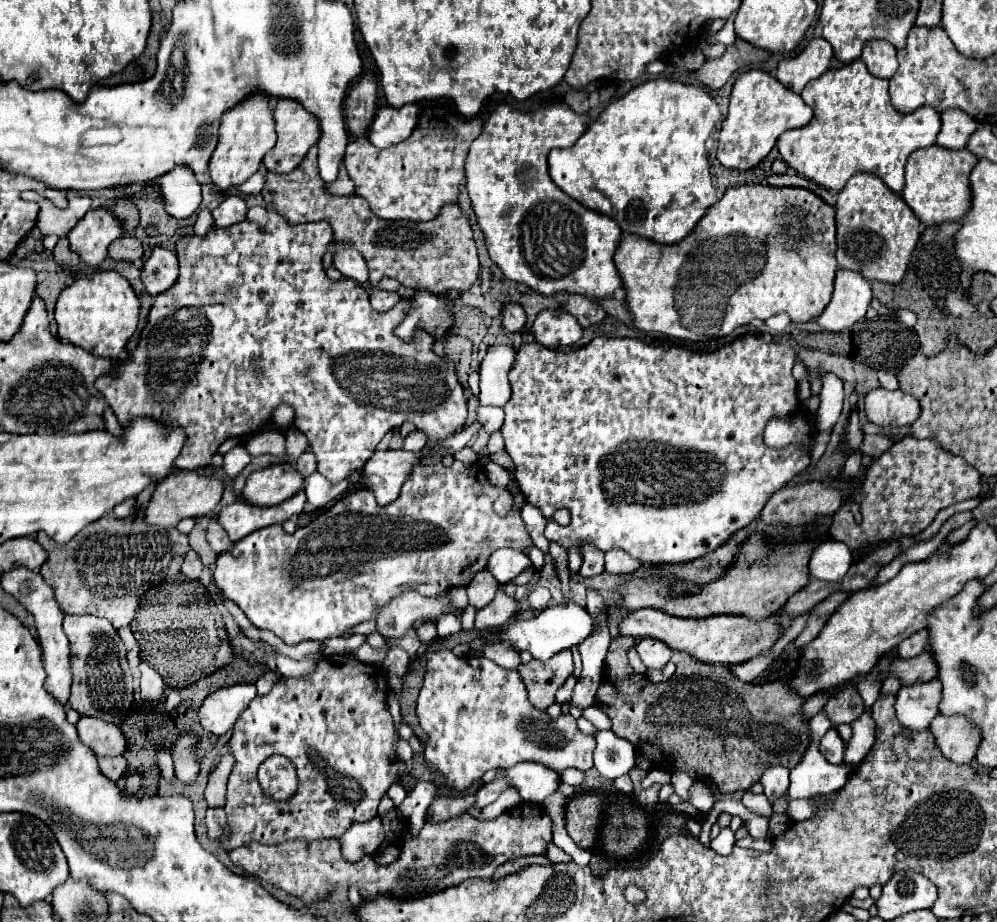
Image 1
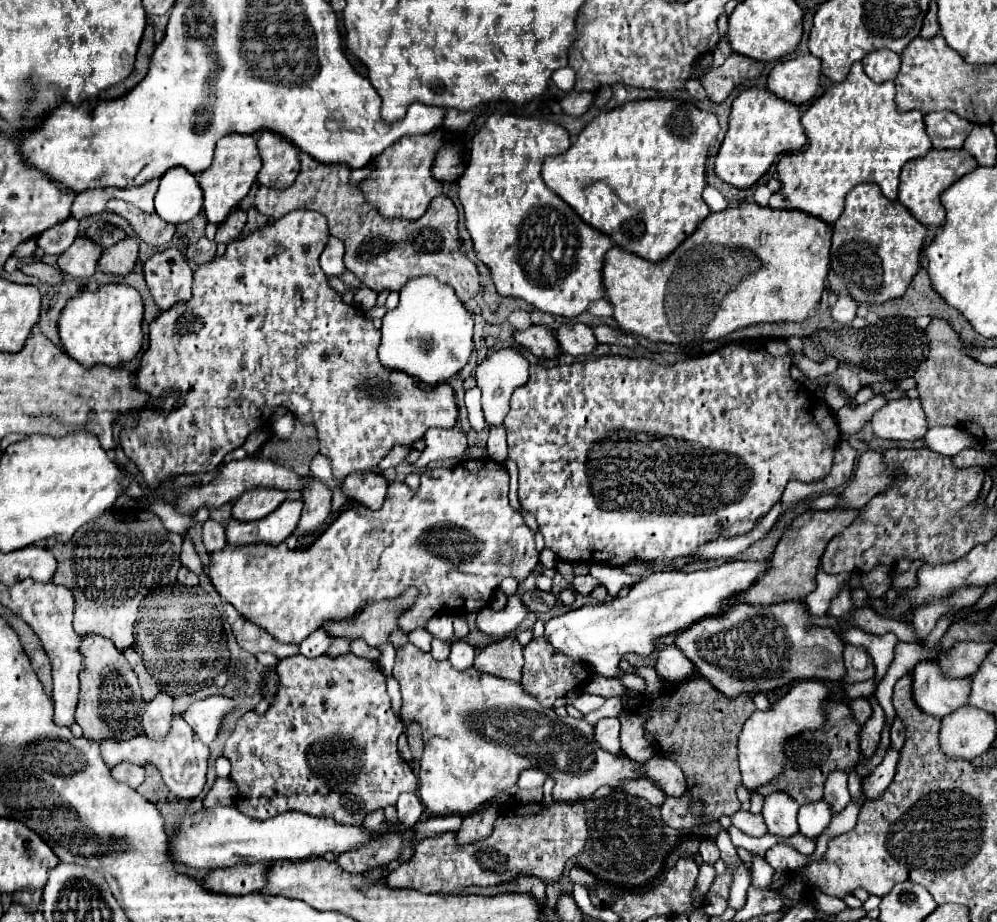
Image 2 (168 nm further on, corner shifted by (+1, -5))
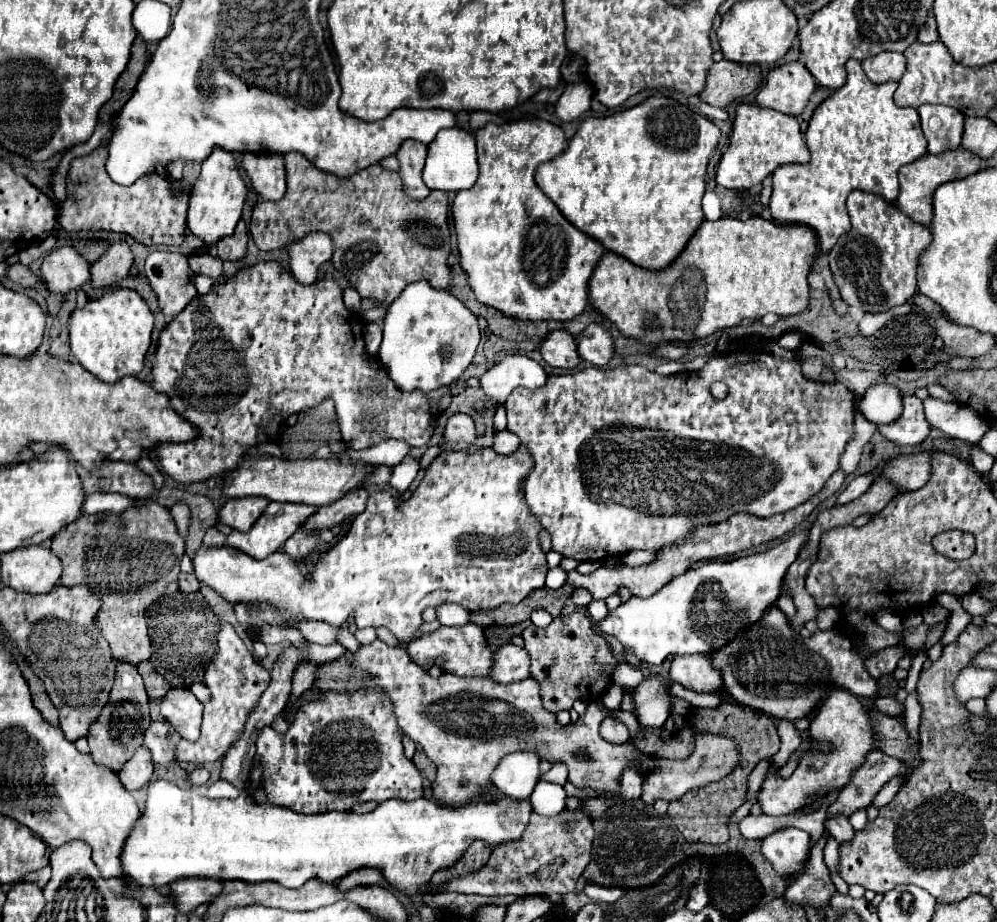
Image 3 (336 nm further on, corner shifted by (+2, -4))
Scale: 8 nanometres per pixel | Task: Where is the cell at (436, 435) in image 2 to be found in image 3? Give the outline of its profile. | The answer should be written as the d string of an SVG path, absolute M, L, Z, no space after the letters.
M456 413L448 419L446 429L444 429L444 437L446 441L464 441L466 445L472 445L478 437L474 421L470 415L466 413Z

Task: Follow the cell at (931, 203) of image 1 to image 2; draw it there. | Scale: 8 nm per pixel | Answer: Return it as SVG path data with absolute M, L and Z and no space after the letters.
M931 148L923 158L915 158L907 162L901 170L901 186L899 186L899 202L925 226L941 226L945 220L945 208L941 204L941 194L949 186L953 186L961 176L971 172L977 166L975 158L965 150L935 150Z

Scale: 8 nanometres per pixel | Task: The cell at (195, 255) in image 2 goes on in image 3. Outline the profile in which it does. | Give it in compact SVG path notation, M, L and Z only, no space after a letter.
M200 253L200 255L190 255L188 257L190 261L190 269L198 275L198 273L202 273L202 275L208 275L208 277L212 277L212 279L218 279L220 275L222 275L222 261L220 259L214 259L212 255L208 255L208 253Z

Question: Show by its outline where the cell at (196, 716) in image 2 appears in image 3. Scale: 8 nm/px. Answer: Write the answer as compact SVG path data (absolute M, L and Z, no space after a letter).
M170 689L162 697L162 717L176 727L180 737L196 741L202 725L202 703L188 689Z

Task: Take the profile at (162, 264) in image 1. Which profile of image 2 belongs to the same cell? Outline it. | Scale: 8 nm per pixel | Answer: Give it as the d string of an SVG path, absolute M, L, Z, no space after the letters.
M175 246L163 252L155 252L143 264L143 274L151 296L161 310L171 308L175 302L185 302L191 298L193 272L185 262L183 252Z

